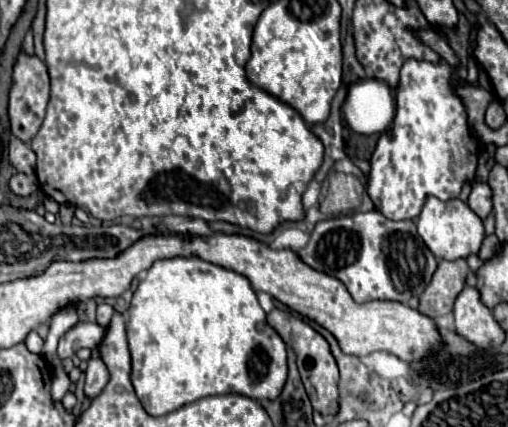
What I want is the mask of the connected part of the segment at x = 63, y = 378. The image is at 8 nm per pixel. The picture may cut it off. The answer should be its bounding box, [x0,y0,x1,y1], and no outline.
[51,367,69,403]

